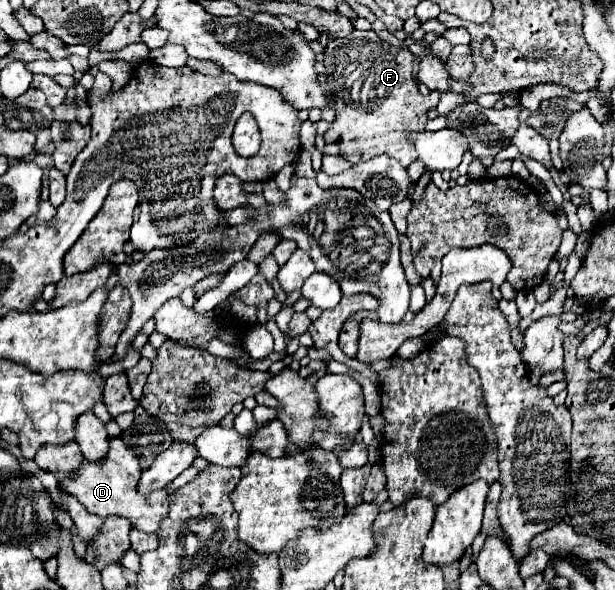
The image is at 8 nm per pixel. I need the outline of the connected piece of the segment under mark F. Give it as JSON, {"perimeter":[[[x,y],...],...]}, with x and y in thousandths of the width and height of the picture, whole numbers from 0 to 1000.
{"perimeter":[[[574,53],[567,63],[541,66],[532,76],[525,107],[535,114],[528,151],[538,158],[541,168],[558,168],[548,175],[548,202],[538,208],[535,222],[528,225],[528,239],[548,242],[551,263],[571,276],[597,273],[597,269],[607,269],[610,263],[626,259],[652,273],[659,283],[665,283],[678,269],[678,263],[662,229],[675,222],[691,222],[691,208],[698,205],[694,188],[709,185],[715,166],[712,154],[701,154],[694,168],[681,161],[681,151],[675,147],[672,124],[668,124],[668,114],[672,114],[668,86],[659,80],[633,76],[610,53]]]}

